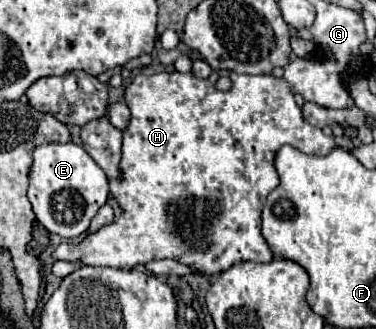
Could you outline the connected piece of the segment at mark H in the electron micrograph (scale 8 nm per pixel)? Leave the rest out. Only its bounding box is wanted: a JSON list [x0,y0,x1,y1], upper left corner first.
[54,71,336,275]

